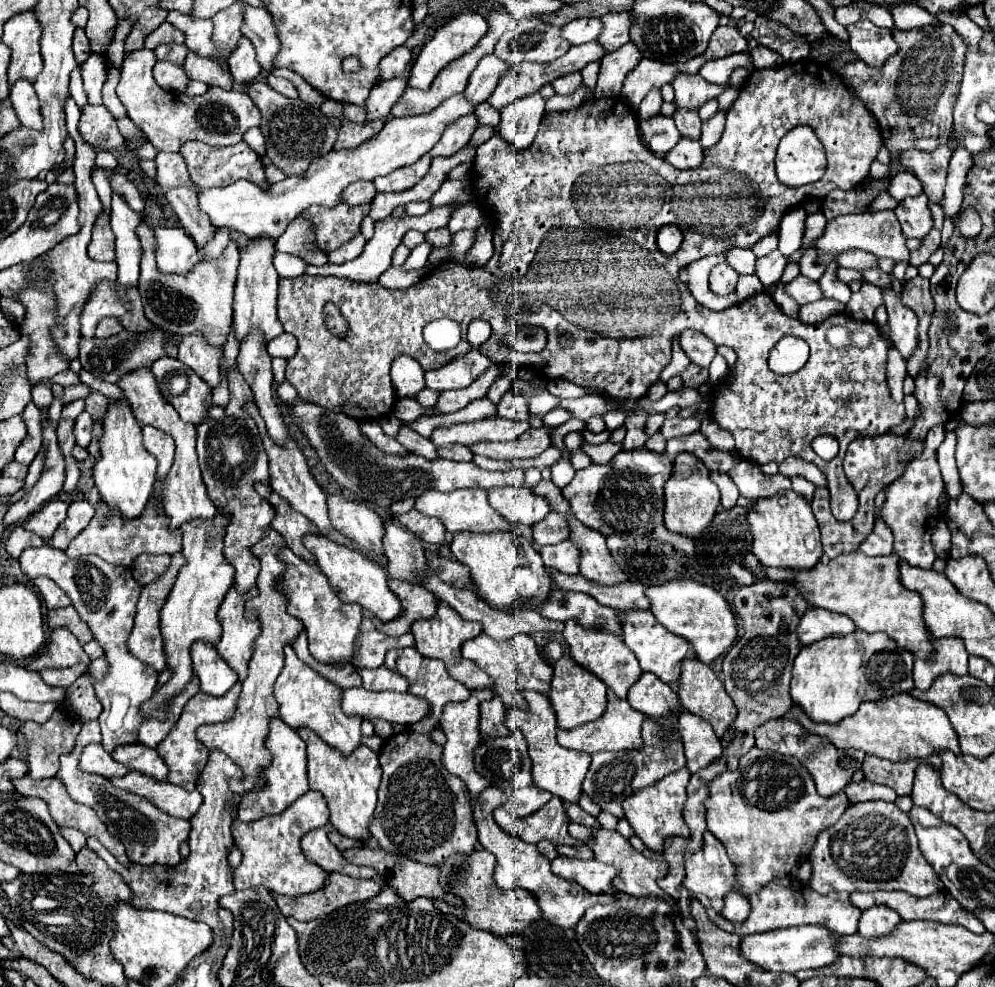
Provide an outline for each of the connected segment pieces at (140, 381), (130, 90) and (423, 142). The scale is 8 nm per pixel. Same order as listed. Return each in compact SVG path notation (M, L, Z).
M144 365L144 367L120 377L118 387L124 391L126 399L132 405L132 411L140 423L158 427L176 441L176 459L162 483L164 485L162 501L164 501L164 511L170 517L170 529L178 529L182 523L192 521L192 519L212 519L216 513L216 507L212 505L212 501L206 493L206 485L200 475L200 467L198 467L198 459L196 459L196 427L190 423L184 423L180 419L180 415L176 413L176 409L162 397L160 387L150 371L150 365Z
M136 49L128 53L124 57L124 65L120 67L122 77L116 87L116 93L124 103L128 117L134 121L138 129L142 129L146 139L156 149L176 153L186 141L192 141L192 139L198 139L210 145L234 145L242 139L242 135L248 129L260 125L260 109L254 105L248 93L210 87L200 97L188 97L184 93L174 93L170 97L170 91L160 89L152 77L152 67L156 61L154 51L148 51L148 49Z
M454 95L446 99L440 107L436 107L432 113L426 115L416 115L416 117L402 117L402 119L388 119L384 129L372 137L370 141L364 141L362 145L354 149L332 149L324 157L318 157L312 161L312 165L306 169L304 175L292 175L286 177L280 183L274 183L268 189L260 189L258 185L240 179L224 189L204 189L198 195L200 209L208 213L210 221L214 227L230 227L246 237L274 237L278 239L284 231L286 225L298 217L302 211L306 211L312 205L320 207L334 207L342 203L342 191L346 185L354 181L364 181L364 179L376 179L380 175L388 175L398 167L412 165L418 161L424 153L428 153L442 137L444 129L448 123L456 121L458 117L464 117L468 113L474 113L476 105L466 101L466 97Z

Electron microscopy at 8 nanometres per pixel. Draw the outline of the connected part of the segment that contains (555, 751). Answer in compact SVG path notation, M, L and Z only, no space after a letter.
M524 691L522 695L524 695L528 707L526 709L510 707L506 721L512 731L522 731L528 741L534 781L536 781L536 785L540 785L540 789L544 789L560 799L576 803L582 795L582 781L584 781L584 775L590 767L590 755L580 753L580 751L572 751L572 749L564 749L562 745L558 745L558 741L556 741L556 715L552 713L552 707L550 707L550 701L546 695L536 693L536 691Z

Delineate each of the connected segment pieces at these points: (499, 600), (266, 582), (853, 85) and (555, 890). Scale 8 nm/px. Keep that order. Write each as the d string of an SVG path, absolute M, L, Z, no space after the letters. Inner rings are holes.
M496 531L488 535L476 533L454 533L450 543L452 555L470 567L474 585L480 597L494 609L502 609L512 605L520 597L530 597L526 605L538 605L550 591L552 577L548 575L540 553L534 549L532 541L526 537L518 537L514 531Z
M268 531L268 535L256 543L252 547L252 553L260 559L262 567L260 567L260 575L256 581L256 587L260 591L260 595L252 601L246 603L248 611L256 611L256 615L260 617L262 623L262 635L256 639L256 651L250 659L248 665L248 679L242 683L242 691L236 703L236 711L234 717L230 721L224 723L214 723L214 725L202 725L196 731L196 739L206 745L208 751L222 751L226 753L244 773L242 779L230 779L228 785L232 789L234 795L244 795L248 793L248 789L256 789L260 785L264 785L264 777L262 771L264 767L270 765L272 755L266 749L266 737L268 737L268 725L272 719L278 717L278 703L272 695L272 687L284 667L284 645L292 643L296 639L296 635L302 631L302 623L292 617L290 613L286 613L286 597L284 593L280 593L274 585L280 579L282 571L284 571L284 563L276 557L278 551L284 547L284 539L276 533L276 531Z
M928 25L920 29L900 31L894 29L894 41L900 45L900 51L892 55L880 73L862 73L862 61L848 61L842 69L844 85L876 115L884 145L892 153L890 177L900 171L900 165L894 161L894 151L904 149L924 149L932 151L936 145L948 143L952 131L952 109L958 97L962 83L962 67L966 55L964 39L952 29L952 25ZM910 107L910 115L906 115Z
M498 787L484 789L474 803L474 823L478 827L478 841L482 843L484 849L494 853L496 857L496 869L494 869L496 885L500 889L514 889L516 885L524 887L536 897L546 921L562 929L574 929L580 921L580 895L572 899L572 883L552 873L550 861L544 855L540 855L536 845L528 845L520 841L520 837L514 837L496 825L492 811L498 807L504 807L506 803L508 803L508 797Z

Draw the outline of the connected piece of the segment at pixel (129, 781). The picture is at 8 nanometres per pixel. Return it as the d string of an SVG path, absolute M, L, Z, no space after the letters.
M130 771L126 777L112 779L112 783L120 789L146 797L160 811L180 819L192 819L202 805L202 797L198 791L186 791L180 785L174 785L170 781L158 781L150 775L136 771Z

